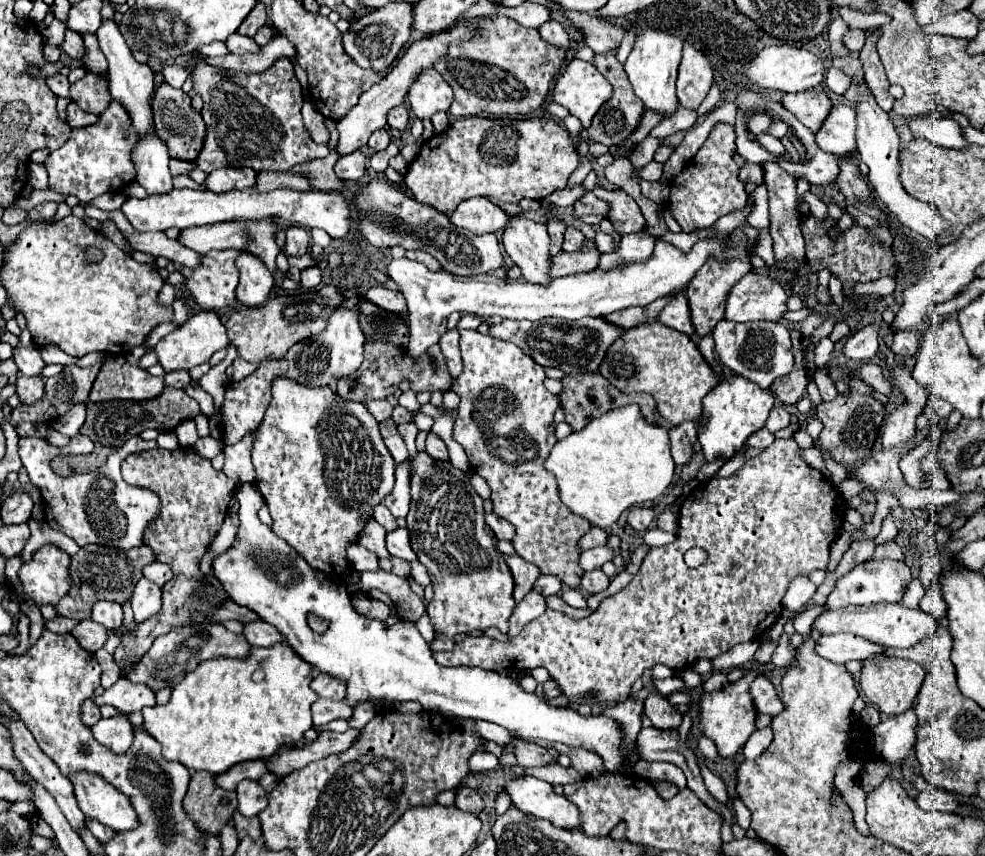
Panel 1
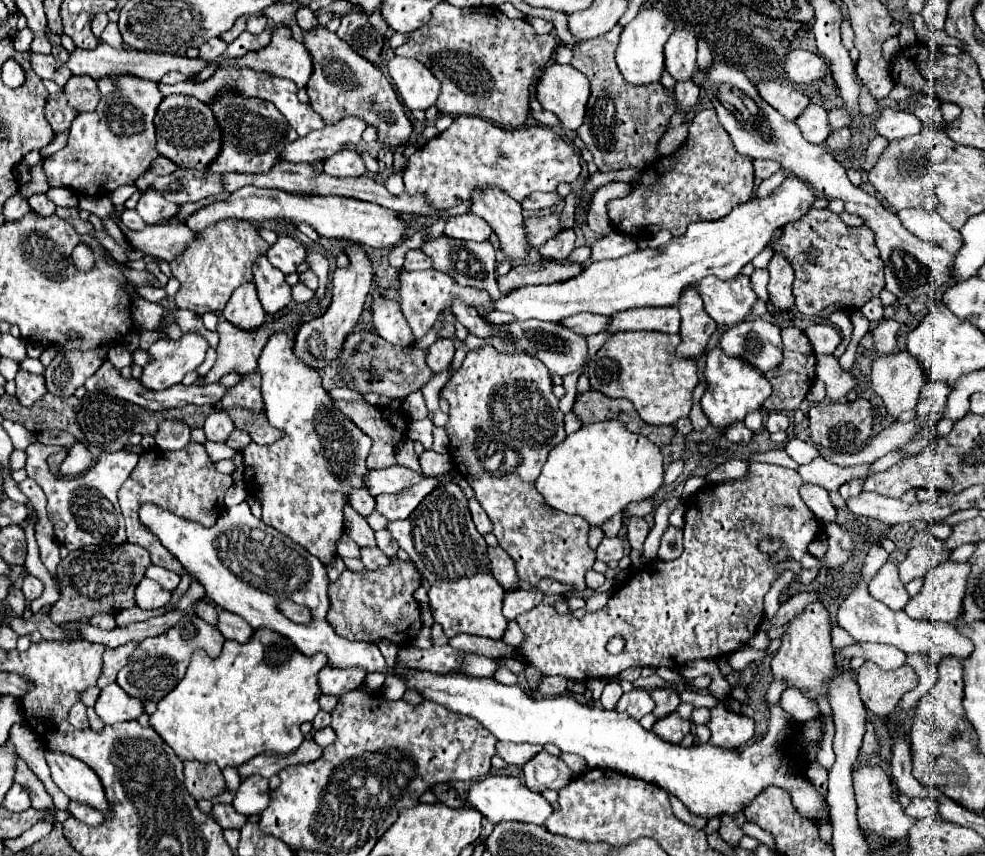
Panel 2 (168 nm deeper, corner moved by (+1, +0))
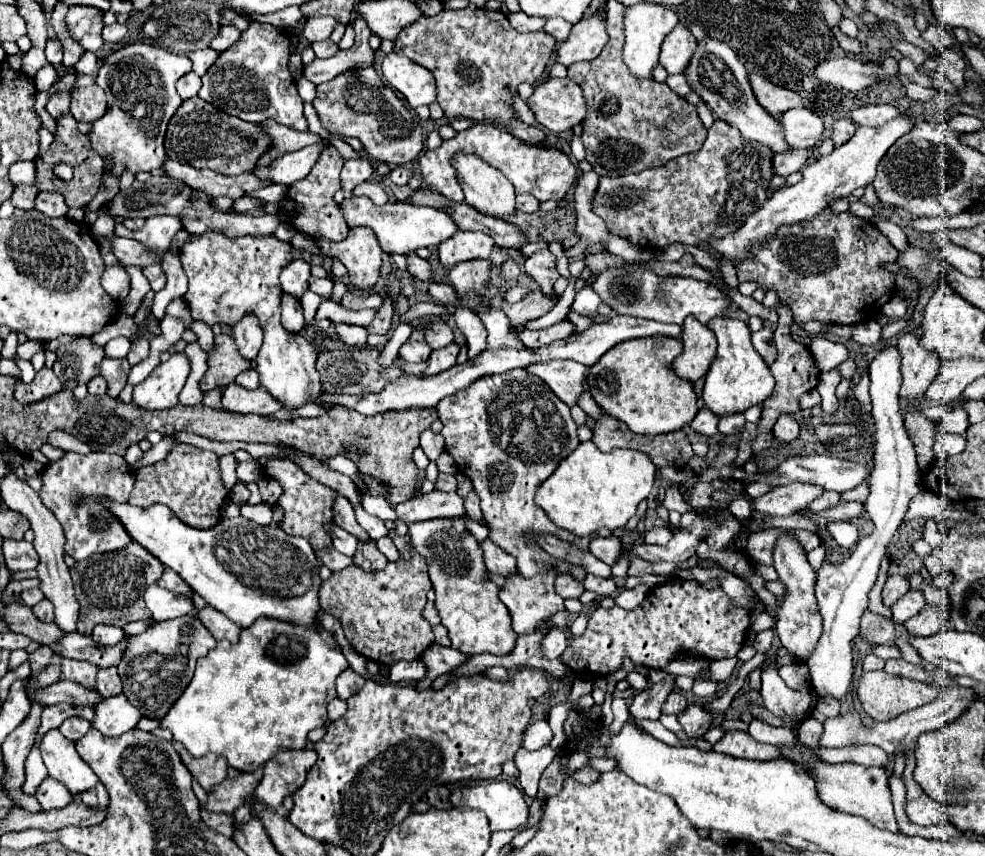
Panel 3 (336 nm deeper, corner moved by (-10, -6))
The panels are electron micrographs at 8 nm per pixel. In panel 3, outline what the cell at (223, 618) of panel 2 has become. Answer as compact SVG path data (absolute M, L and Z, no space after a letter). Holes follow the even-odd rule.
M203 607L197 611L197 619L207 627L207 631L219 641L219 639L227 639L227 641L239 641L239 627L227 619L223 613L219 613L213 607Z

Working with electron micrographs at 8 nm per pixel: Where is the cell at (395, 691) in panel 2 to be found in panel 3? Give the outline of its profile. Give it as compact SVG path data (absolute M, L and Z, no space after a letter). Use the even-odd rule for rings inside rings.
M431 645L423 655L421 655L421 661L427 669L425 677L417 683L417 689L423 691L427 687L431 687L431 683L443 675L443 673L449 673L449 671L455 671L463 661L467 659L467 655L451 649L451 647L441 647L441 645Z

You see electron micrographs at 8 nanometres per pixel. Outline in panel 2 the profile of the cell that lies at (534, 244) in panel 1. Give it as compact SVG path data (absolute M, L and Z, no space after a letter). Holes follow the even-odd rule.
M488 189L472 195L472 209L478 217L486 219L500 241L500 251L510 261L524 261L530 253L522 205L508 197L502 189Z

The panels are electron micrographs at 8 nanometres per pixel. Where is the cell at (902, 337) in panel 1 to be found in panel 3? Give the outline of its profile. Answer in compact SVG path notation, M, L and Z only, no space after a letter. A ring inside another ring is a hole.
M875 319L857 323L857 325L853 325L853 329L851 329L851 339L853 339L855 343L859 343L859 345L881 347L881 345L883 345L883 341L881 341L881 325L879 325Z

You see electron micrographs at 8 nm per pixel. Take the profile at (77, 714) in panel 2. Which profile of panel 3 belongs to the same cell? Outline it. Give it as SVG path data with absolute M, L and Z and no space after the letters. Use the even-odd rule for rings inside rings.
M71 717L71 719L63 721L63 725L59 727L59 731L63 733L63 737L67 737L71 741L79 741L89 729L91 729L89 721L83 721L79 717Z

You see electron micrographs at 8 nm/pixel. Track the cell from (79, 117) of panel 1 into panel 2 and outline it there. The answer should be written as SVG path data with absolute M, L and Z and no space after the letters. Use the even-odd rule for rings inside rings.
M58 93L58 95L48 97L44 115L56 133L64 133L70 129L70 123L76 119L78 111L66 103L64 93Z

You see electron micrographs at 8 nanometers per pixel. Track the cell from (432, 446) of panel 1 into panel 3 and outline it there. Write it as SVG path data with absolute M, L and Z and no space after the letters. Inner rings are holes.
M439 473L435 482L435 489L441 491L457 491L457 479L455 479L455 475L443 475L443 473Z

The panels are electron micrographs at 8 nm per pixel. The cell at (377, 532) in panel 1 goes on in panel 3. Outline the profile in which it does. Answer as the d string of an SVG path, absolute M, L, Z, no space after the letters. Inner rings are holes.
M337 495L335 497L335 503L333 503L333 521L349 531L351 535L355 535L357 539L369 539L369 535L365 533L365 529L355 521L355 513L353 513L353 505L349 503L349 499L345 499L343 495Z

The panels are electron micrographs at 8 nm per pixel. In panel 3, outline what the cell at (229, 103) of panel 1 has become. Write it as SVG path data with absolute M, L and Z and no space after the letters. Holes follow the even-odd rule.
M263 123L263 129L269 129L269 135L273 137L273 147L265 155L261 155L261 159L257 163L261 167L263 167L263 163L269 163L273 157L279 157L287 151L297 151L307 145L313 145L313 137L319 137L309 131L297 133L297 131L283 127L283 125L277 125L277 123Z

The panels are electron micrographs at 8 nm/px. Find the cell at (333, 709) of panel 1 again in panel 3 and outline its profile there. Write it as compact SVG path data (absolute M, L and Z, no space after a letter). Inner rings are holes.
M333 699L333 701L329 703L327 711L329 711L329 721L335 721L335 719L339 719L339 717L345 715L345 711L347 711L347 703L341 701L341 699Z

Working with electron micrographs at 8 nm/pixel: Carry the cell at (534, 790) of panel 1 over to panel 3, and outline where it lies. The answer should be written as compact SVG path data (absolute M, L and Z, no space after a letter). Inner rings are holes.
M487 781L455 789L451 792L450 802L454 807L465 803L467 807L481 809L489 819L491 831L515 831L529 819L529 807L523 793L507 781Z

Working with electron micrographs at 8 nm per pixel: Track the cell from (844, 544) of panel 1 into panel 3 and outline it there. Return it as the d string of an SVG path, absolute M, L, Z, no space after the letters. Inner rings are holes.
M766 611L761 613L752 613L750 617L749 630L758 633L774 627L776 618L772 618Z

